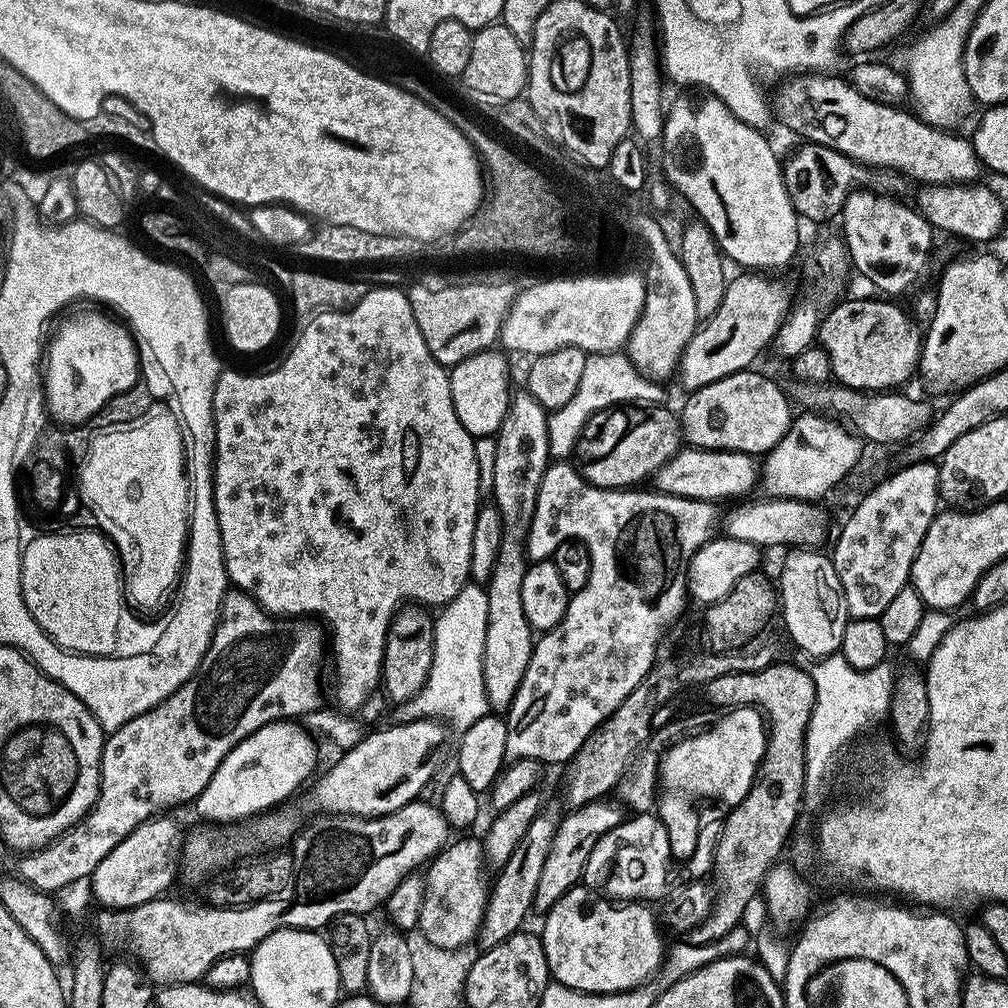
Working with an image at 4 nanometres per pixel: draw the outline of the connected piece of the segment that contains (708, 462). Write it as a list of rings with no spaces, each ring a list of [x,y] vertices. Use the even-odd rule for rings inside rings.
[[[691,446],[683,447],[676,453],[676,457],[670,462],[666,462],[654,477],[655,491],[666,496],[684,496],[688,500],[711,500],[721,502],[720,500],[732,500],[735,496],[744,498],[752,487],[758,484],[758,464],[756,464],[751,455],[747,452],[721,452],[714,448],[694,448]]]

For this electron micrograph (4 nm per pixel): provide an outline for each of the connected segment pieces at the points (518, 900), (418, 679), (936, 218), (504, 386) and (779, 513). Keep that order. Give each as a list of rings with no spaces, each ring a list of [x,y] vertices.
[[[541,814],[530,822],[530,830],[522,834],[522,842],[514,846],[514,854],[510,854],[508,861],[498,869],[490,884],[488,905],[484,911],[484,917],[480,923],[480,933],[476,935],[475,943],[481,949],[498,946],[506,938],[521,931],[525,927],[524,919],[528,911],[533,911],[536,903],[536,891],[538,890],[538,878],[542,878],[542,866],[546,866],[546,858],[550,854],[550,846],[554,842],[557,817]]]
[[[405,606],[392,617],[384,639],[382,692],[393,705],[405,704],[423,688],[434,659],[434,616],[427,607]]]
[[[984,182],[970,184],[926,184],[914,199],[915,207],[928,219],[937,233],[949,232],[964,240],[989,242],[1006,228],[1004,204],[1000,196]]]
[[[489,350],[475,352],[470,358],[458,362],[449,371],[450,394],[454,402],[454,410],[458,414],[458,422],[473,438],[480,436],[495,437],[496,431],[508,413],[508,404],[514,395],[514,387],[508,381],[509,357],[503,351]]]
[[[763,498],[756,500],[753,504],[742,502],[738,508],[732,508],[722,520],[723,535],[750,542],[761,546],[782,546],[784,544],[794,548],[814,546],[822,538],[822,524],[824,522],[824,512],[817,503],[794,500],[790,498]]]

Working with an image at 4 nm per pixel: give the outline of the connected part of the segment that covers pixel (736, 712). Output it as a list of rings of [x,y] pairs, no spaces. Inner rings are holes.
[[[739,705],[723,713],[722,718],[715,720],[709,728],[690,737],[685,738],[668,748],[661,755],[659,764],[659,777],[662,793],[658,800],[657,813],[663,821],[670,838],[670,850],[675,861],[690,859],[696,852],[698,838],[700,836],[700,820],[696,812],[696,806],[691,801],[700,798],[702,800],[722,800],[727,807],[742,802],[746,794],[752,788],[758,766],[765,756],[767,744],[767,729],[763,713],[751,705]]]

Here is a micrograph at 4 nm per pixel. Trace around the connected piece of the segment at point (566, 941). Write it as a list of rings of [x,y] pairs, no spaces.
[[[583,887],[572,888],[543,917],[544,929],[538,932],[546,962],[548,975],[553,981],[575,991],[590,993],[611,993],[629,991],[646,983],[659,970],[665,959],[666,944],[660,941],[660,932],[656,929],[656,920],[647,903],[644,902],[604,902],[593,908],[584,908],[589,893]]]

